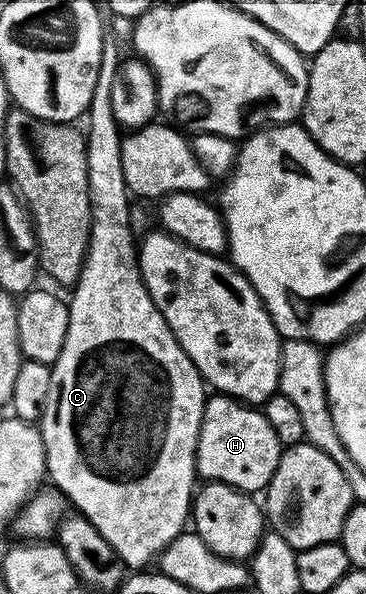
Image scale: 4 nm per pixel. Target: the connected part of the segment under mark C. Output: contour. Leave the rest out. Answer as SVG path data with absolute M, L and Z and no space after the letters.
M111 31L104 32L102 45L101 67L98 69L97 83L94 84L93 98L90 99L90 107L87 112L89 119L89 131L86 130L86 174L89 175L89 205L90 205L90 239L87 244L87 254L83 260L83 269L79 273L79 280L75 282L70 290L69 308L69 331L65 331L65 347L61 347L61 355L57 355L54 365L51 366L51 378L49 379L49 399L45 399L45 411L41 418L41 432L43 435L43 446L47 456L46 476L50 484L63 494L68 502L71 501L76 510L82 513L97 531L101 531L103 538L117 551L117 555L122 559L124 566L131 571L139 571L156 560L160 553L177 539L177 535L184 532L188 524L189 514L193 504L193 494L197 489L197 474L195 472L195 452L197 451L197 439L199 438L199 428L203 422L203 403L205 400L205 382L203 376L193 367L189 355L177 343L169 323L157 311L153 299L143 282L143 276L139 270L139 255L137 252L137 239L133 237L133 227L131 225L131 200L130 190L127 188L124 177L124 167L121 166L120 143L122 141L121 127L116 123L113 117L112 95L113 76L119 69L121 54Z

